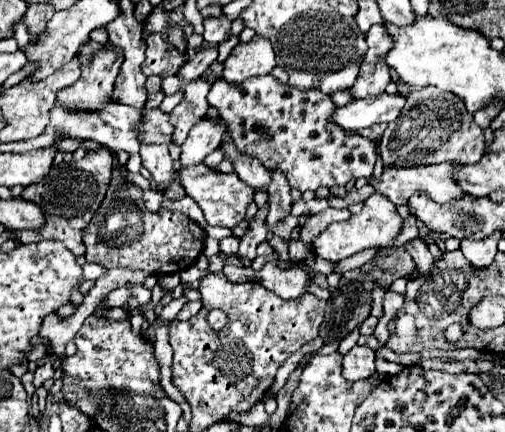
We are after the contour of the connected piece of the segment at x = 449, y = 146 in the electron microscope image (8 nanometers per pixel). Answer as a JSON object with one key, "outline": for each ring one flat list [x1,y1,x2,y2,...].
{"outline":[[427,86,411,92,399,120,387,124,379,140,379,154,385,166,427,166,447,160,475,164,483,156,483,140,483,130,473,122,459,98]]}

